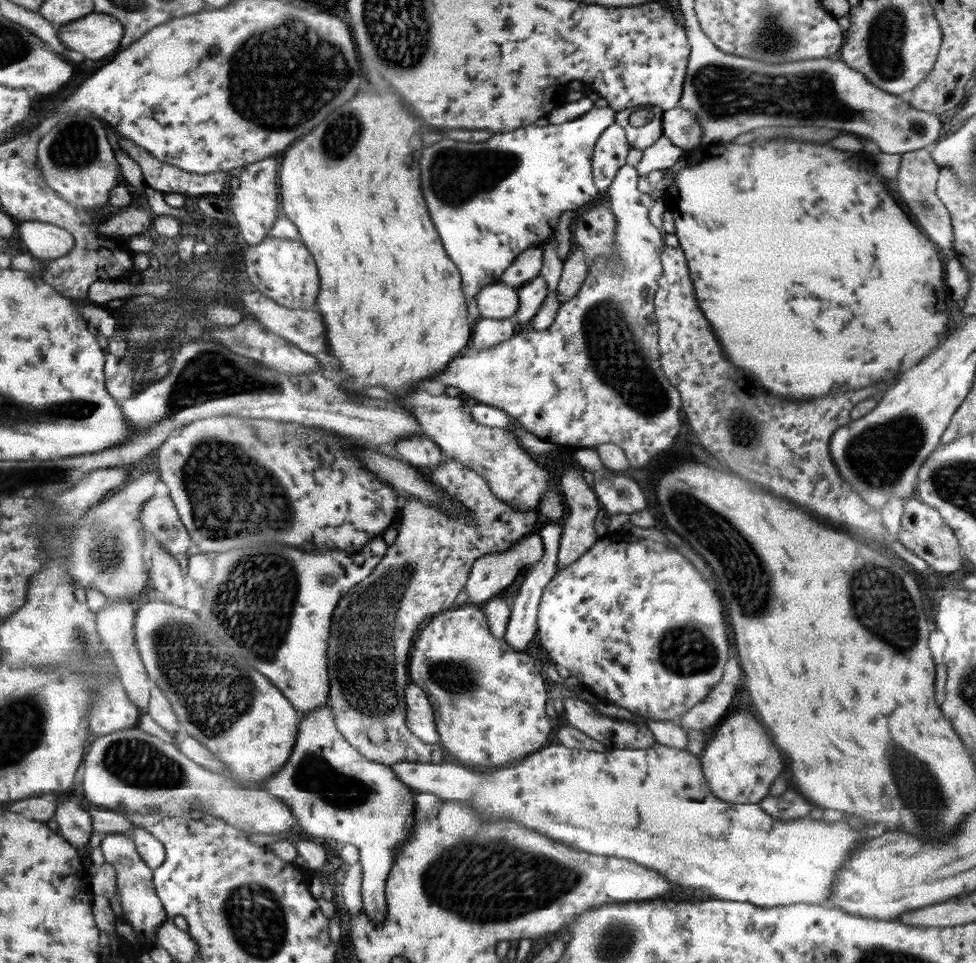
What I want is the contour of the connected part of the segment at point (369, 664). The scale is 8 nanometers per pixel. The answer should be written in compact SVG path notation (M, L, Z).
M446 458L427 474L443 494L469 510L471 521L457 519L448 509L439 509L419 500L407 500L399 510L400 529L386 556L370 576L352 587L339 600L331 619L327 650L330 680L327 702L331 706L336 728L364 758L388 766L400 761L440 764L444 760L440 744L426 744L406 726L404 700L405 690L411 683L408 670L410 643L432 617L455 607L456 597L466 587L476 560L482 556L506 552L517 540L534 533L538 522L538 512L512 508L491 491L483 476L457 460Z

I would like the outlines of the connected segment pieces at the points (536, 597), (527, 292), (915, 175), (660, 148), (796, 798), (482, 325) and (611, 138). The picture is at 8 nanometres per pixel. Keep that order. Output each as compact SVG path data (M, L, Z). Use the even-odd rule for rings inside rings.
M550 521L537 531L540 538L542 538L542 543L544 543L544 555L541 560L538 560L526 571L526 579L522 582L522 586L518 590L518 596L516 596L516 600L512 604L510 619L503 638L516 652L522 653L526 653L528 644L532 642L532 638L536 636L536 632L538 631L537 615L544 587L548 586L550 580L557 574L556 560L561 539L562 522L554 523Z
M538 275L517 288L517 291L519 307L515 315L518 317L520 324L526 324L534 319L535 314L544 302L548 293L547 282Z
M930 149L906 152L901 155L899 176L892 186L898 189L900 198L908 204L912 218L918 220L918 224L920 224L922 232L928 236L928 240L932 240L940 248L940 252L944 253L954 249L954 233L949 210L938 199L936 192L939 172L940 167L934 162Z
M662 136L652 146L643 150L636 168L638 174L648 174L652 170L666 171L684 156L684 151L674 146L666 136Z
M784 792L778 798L764 797L757 805L763 808L764 812L767 812L772 819L784 820L786 822L804 818L812 810L812 804L808 804L796 792Z
M507 318L480 319L472 329L472 346L476 350L486 350L504 341L512 339L516 334L516 324Z
M615 122L596 141L591 160L593 181L599 191L606 191L621 166L627 163L631 149L625 131Z

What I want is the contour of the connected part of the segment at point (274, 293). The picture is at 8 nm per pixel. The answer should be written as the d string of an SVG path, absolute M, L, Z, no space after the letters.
M266 236L260 243L246 250L248 281L260 294L286 308L312 308L316 302L320 279L310 251L300 240L284 240Z

